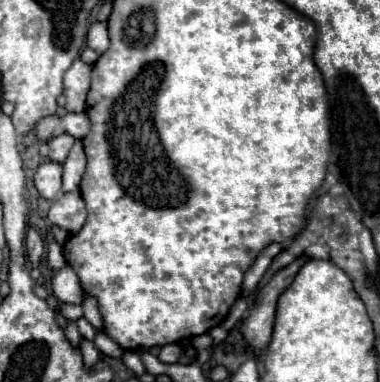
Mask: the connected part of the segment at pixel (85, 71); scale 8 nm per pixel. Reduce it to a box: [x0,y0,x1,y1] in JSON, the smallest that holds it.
[64,57,92,111]

